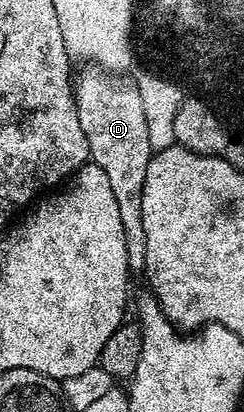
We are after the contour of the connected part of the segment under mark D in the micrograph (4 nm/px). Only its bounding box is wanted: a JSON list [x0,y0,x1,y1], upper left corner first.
[73,67,153,274]

